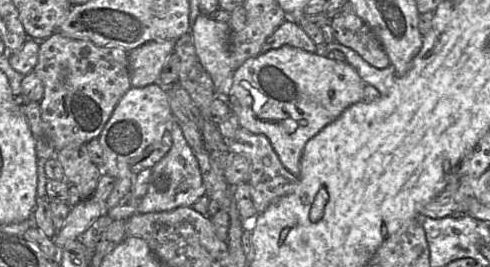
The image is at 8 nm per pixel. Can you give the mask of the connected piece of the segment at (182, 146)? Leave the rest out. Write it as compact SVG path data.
M176 121L171 124L170 133L172 146L166 155L151 168L148 189L137 213L156 213L171 211L179 207L192 207L199 197L205 195L205 186L198 161Z

